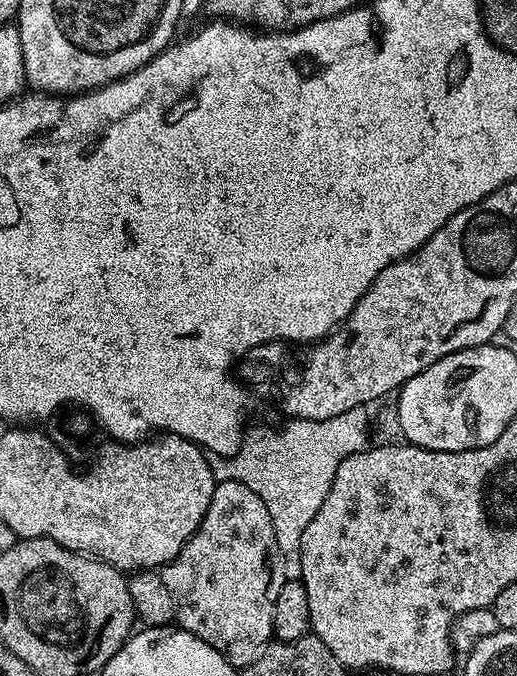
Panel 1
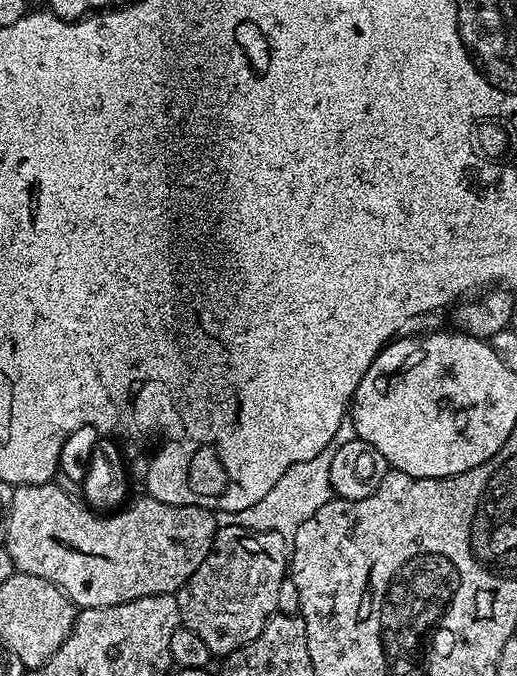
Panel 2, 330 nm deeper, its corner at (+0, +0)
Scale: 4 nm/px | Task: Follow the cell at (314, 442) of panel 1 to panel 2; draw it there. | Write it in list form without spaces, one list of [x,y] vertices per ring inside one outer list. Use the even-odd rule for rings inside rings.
[[[346,418],[338,426],[338,434],[334,434],[334,438],[330,438],[330,446],[326,446],[326,450],[322,454],[318,454],[306,462],[298,462],[294,466],[290,466],[290,470],[286,470],[286,474],[282,474],[282,478],[278,478],[278,482],[274,482],[274,490],[270,490],[270,494],[266,494],[266,498],[262,498],[262,502],[258,502],[246,510],[215,513],[217,525],[233,524],[243,528],[252,528],[255,532],[277,532],[285,538],[290,538],[296,533],[298,526],[302,526],[302,522],[306,522],[306,518],[310,518],[310,514],[314,514],[319,508],[326,506],[328,500],[333,499],[334,493],[328,473],[330,462],[334,462],[334,454],[338,450],[342,450],[342,446],[346,446],[346,442],[354,439],[357,439],[356,428],[352,425],[351,419]]]

